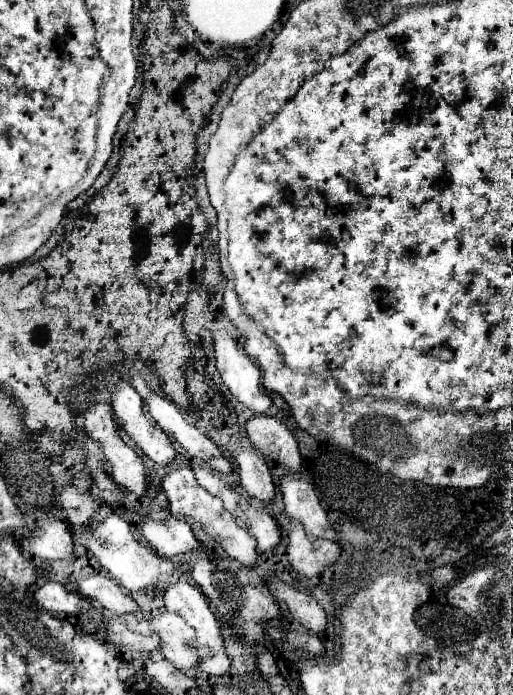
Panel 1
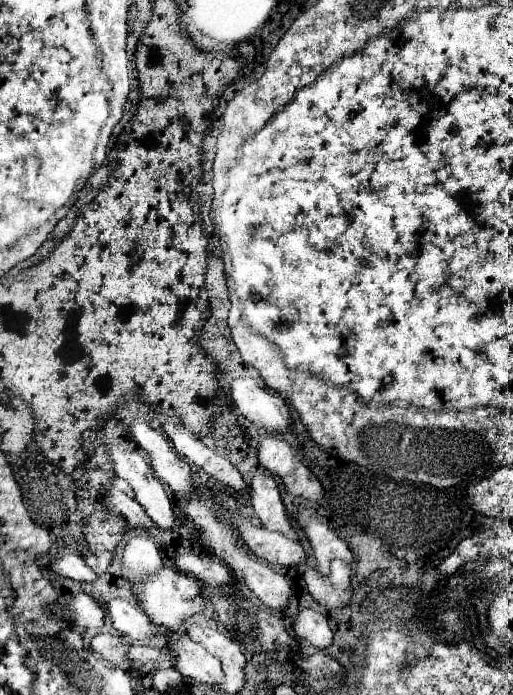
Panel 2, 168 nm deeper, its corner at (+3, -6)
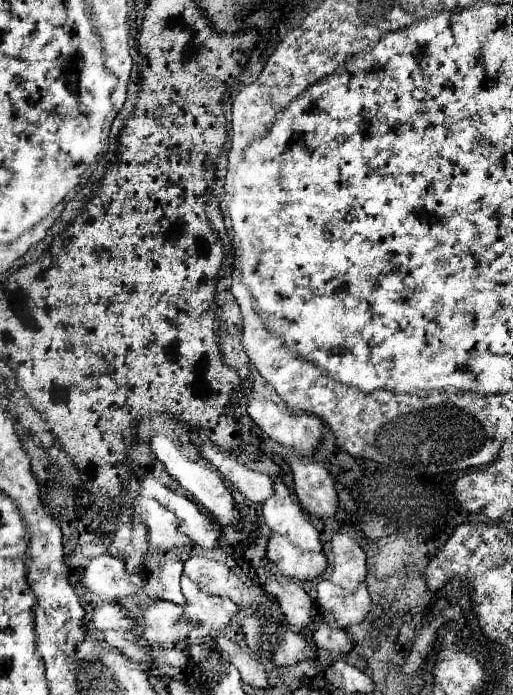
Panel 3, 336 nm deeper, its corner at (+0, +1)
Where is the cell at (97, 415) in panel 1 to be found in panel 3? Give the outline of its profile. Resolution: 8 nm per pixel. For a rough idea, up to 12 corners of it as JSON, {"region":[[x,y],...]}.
{"region":[[150,469],[142,495],[156,499],[180,521],[196,545],[214,549],[220,525],[184,495],[172,493]]}

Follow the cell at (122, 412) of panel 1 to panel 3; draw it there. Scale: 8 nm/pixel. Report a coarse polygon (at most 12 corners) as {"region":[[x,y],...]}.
{"region":[[154,433],[156,459],[184,491],[226,525],[240,525],[216,469],[184,457]]}

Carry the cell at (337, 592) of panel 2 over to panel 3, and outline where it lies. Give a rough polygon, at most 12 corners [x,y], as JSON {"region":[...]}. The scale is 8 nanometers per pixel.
{"region":[[322,579],[318,605],[338,627],[364,621],[370,597],[364,583],[348,591]]}

